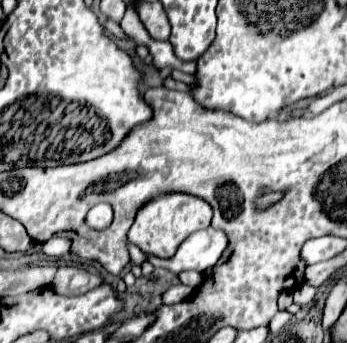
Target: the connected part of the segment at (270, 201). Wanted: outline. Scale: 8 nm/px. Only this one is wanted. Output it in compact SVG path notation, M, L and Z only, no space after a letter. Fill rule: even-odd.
M266 193L266 195L262 195L262 197L256 199L256 209L264 211L264 209L272 207L274 203L278 203L280 199L282 199L282 193Z

